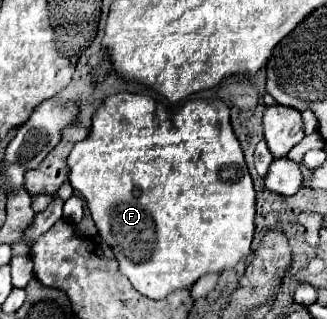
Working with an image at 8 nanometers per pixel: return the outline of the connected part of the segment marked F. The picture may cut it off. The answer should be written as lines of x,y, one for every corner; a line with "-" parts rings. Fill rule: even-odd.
116,93
110,95
94,113
90,133
84,141
76,143
72,153
68,155
68,181
72,189
76,189
84,199
92,213
92,219
98,227
100,237
112,247
116,261
120,263
122,275
126,275
136,291
140,291
148,299
164,299
172,291
192,287
202,275
206,273
220,273
226,269
232,269
240,259
248,257
252,235
254,235
254,213
256,213
256,191
252,187
252,177
248,173
248,167
244,163
244,153
240,147
238,137
234,135
234,129
230,125
230,109
224,101
214,99
214,115
172,115
170,121
166,121
166,113
174,113
176,103
156,101
150,95
140,93

